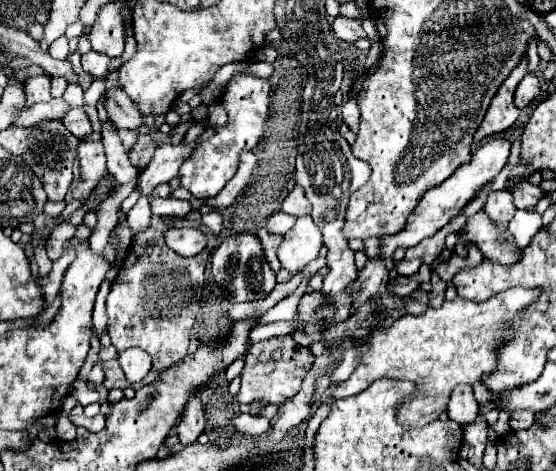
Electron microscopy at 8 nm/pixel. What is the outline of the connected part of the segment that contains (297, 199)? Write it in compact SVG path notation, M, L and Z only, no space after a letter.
M294 187L288 197L282 201L282 209L284 213L288 215L294 215L294 217L302 217L302 215L310 215L310 203L308 199L304 197L304 191L300 187Z

